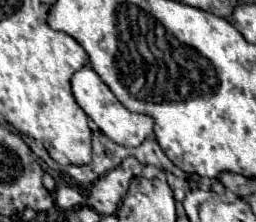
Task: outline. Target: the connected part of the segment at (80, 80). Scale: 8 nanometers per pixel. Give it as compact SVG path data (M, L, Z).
M84 66L82 70L78 70L72 76L72 92L74 98L78 102L78 106L86 112L86 116L90 120L94 120L98 124L98 128L116 144L122 146L140 146L150 134L152 134L152 118L146 114L138 114L138 112L130 112L128 108L124 108L118 98L110 92L110 88L100 80L100 76L92 70L92 66Z

